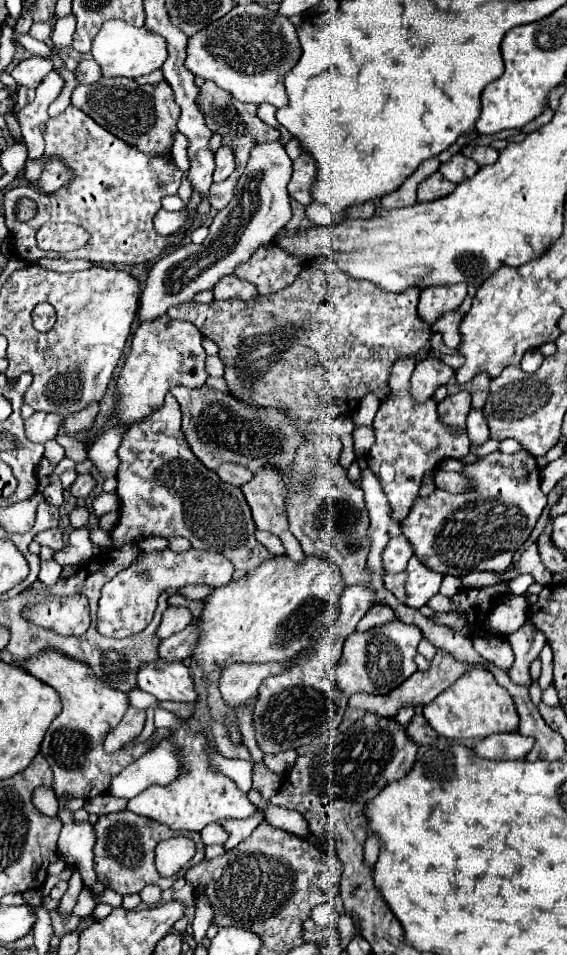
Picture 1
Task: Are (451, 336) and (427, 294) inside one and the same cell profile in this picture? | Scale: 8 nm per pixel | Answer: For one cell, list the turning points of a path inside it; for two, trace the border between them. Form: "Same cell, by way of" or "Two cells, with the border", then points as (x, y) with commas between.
Two cells, with the border (431, 327), (443, 314), (457, 311), (467, 295)

